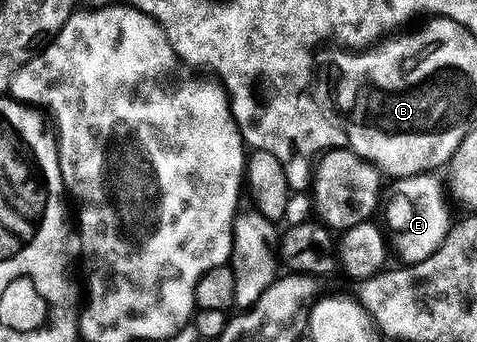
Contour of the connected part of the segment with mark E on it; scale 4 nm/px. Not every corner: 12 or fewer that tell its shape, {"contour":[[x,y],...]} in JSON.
{"contour":[[435,172],[405,176],[385,200],[403,264],[429,258],[453,223]]}

